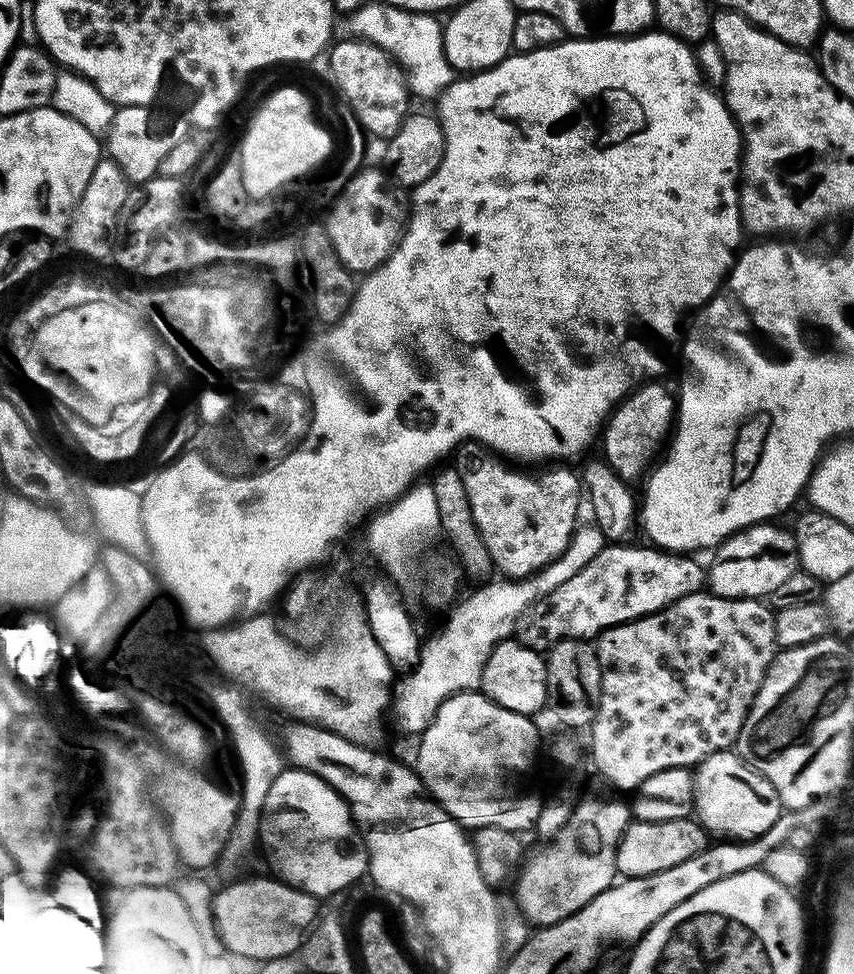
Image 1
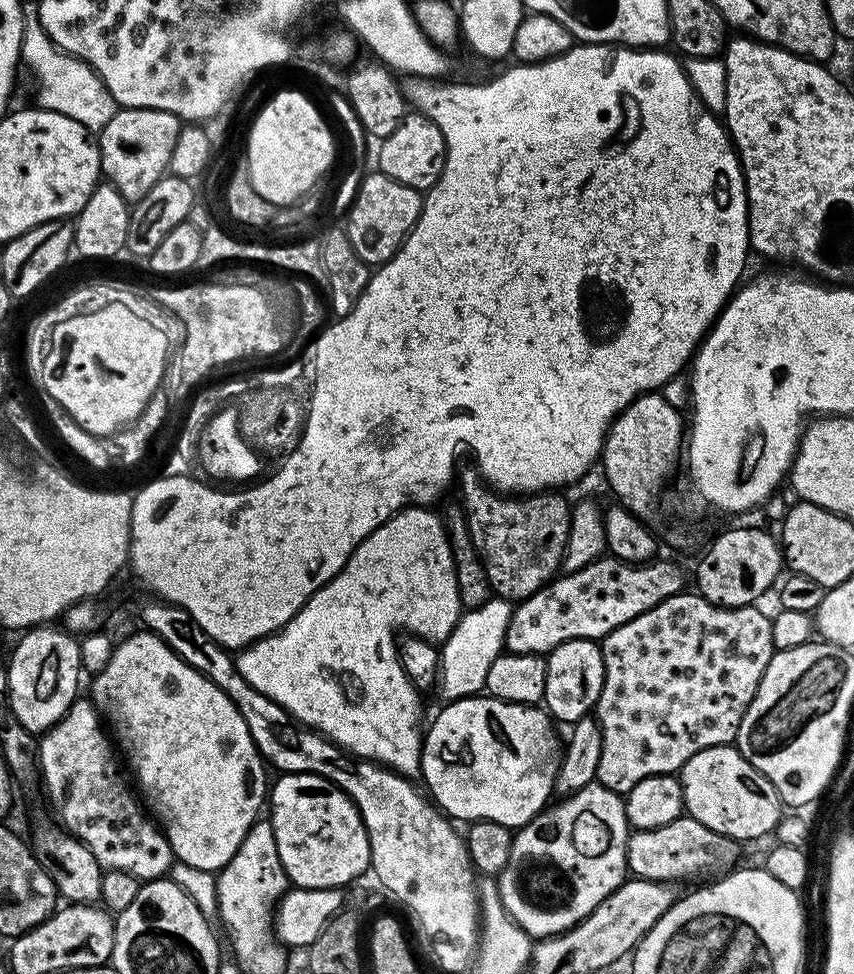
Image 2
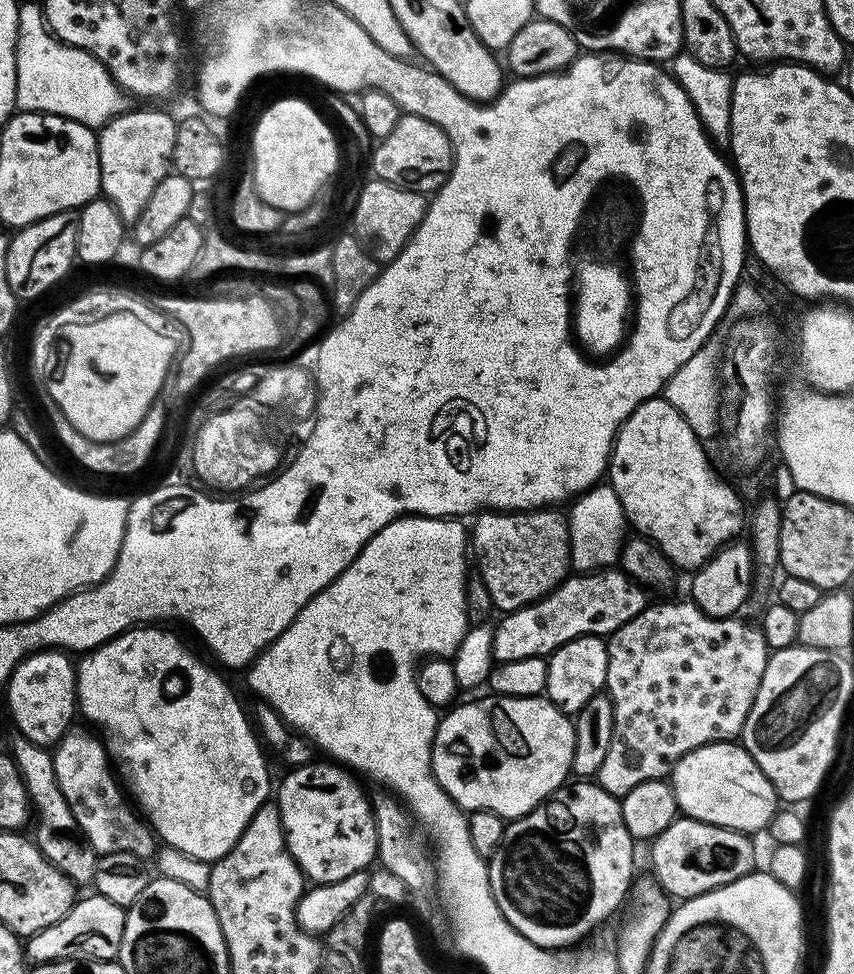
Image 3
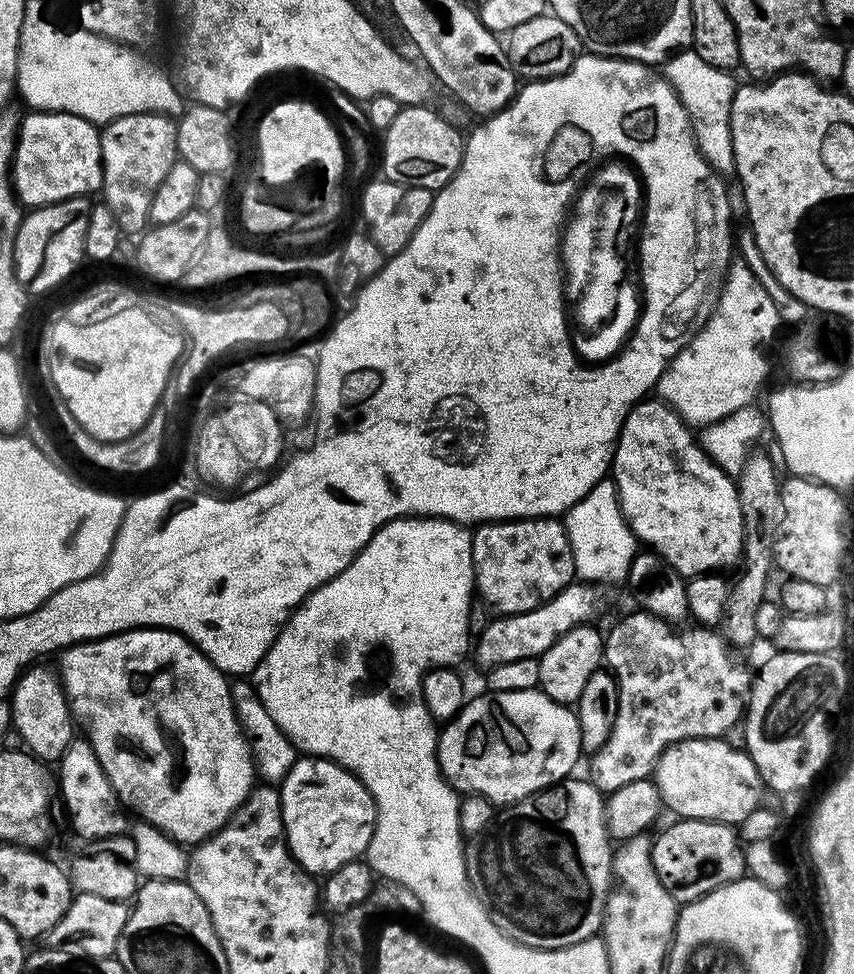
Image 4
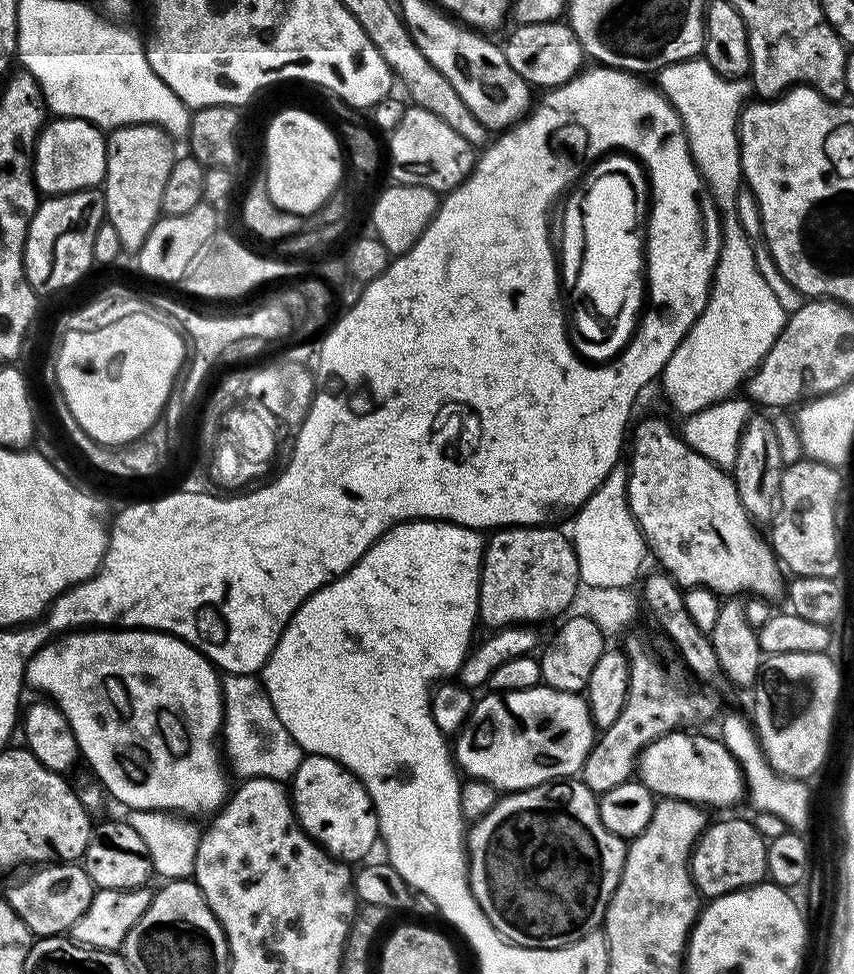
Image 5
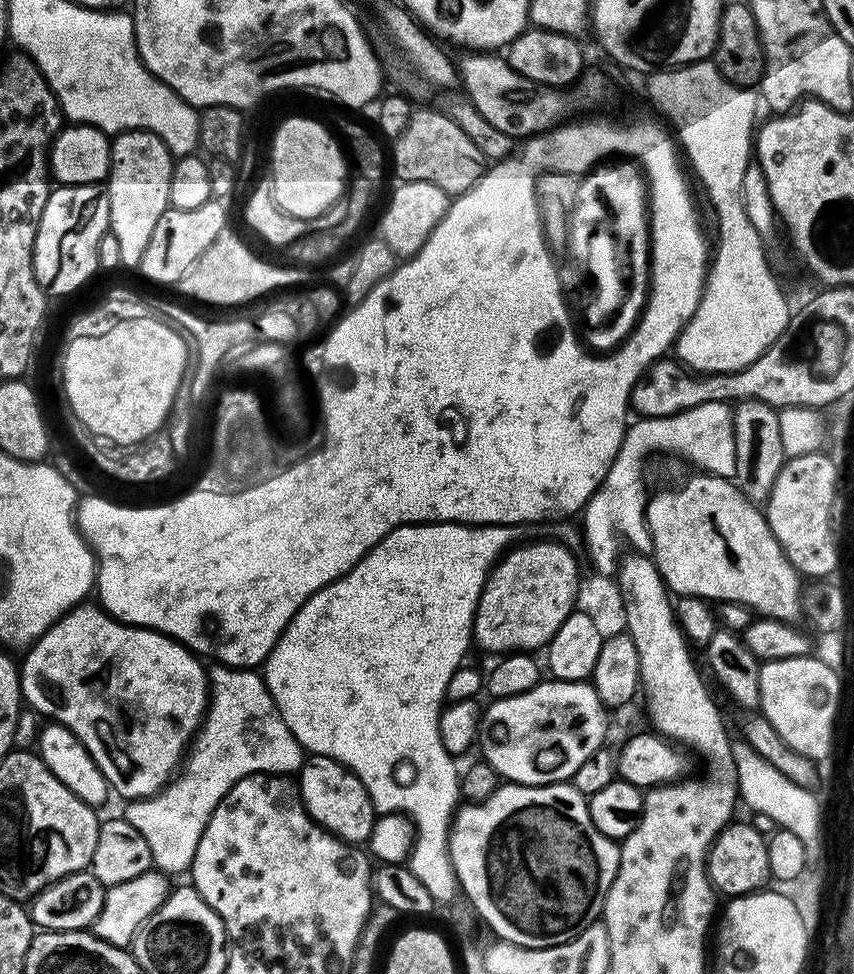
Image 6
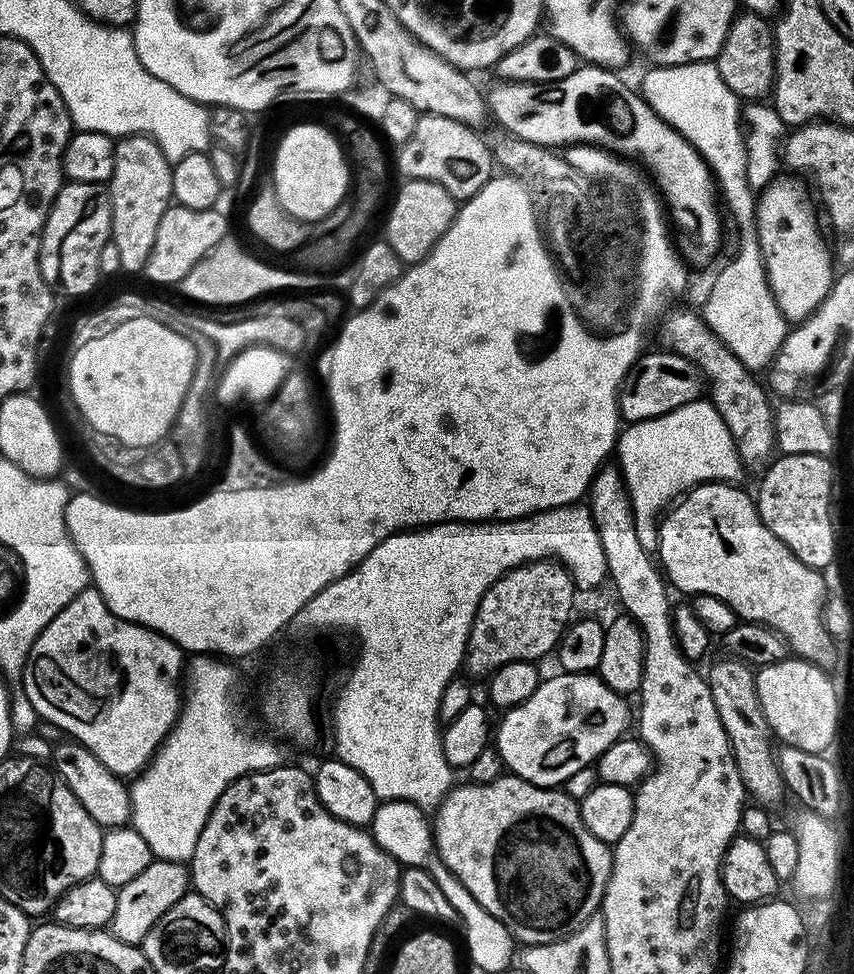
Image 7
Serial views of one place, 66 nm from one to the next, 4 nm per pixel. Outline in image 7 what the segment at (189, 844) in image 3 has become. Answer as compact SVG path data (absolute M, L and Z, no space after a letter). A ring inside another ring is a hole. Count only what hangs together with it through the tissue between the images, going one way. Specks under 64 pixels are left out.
M95 586L83 588L38 634L22 677L22 691L30 698L37 717L49 720L102 762L115 776L135 778L148 767L168 731L176 725L182 707L182 673L185 653L161 632L118 618L106 606Z

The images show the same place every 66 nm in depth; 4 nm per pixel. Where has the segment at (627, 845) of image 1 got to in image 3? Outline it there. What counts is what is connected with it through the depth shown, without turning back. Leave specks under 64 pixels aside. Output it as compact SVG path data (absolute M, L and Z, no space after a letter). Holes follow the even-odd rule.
M677 818L651 841L655 883L669 897L677 896L675 899L680 902L726 886L757 867L756 848L752 840L747 832L714 826L701 820Z

